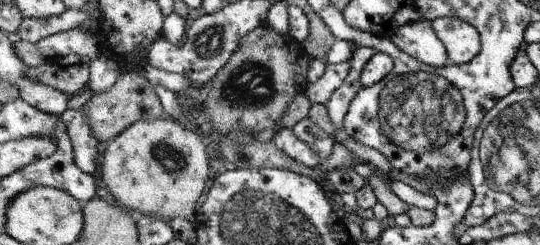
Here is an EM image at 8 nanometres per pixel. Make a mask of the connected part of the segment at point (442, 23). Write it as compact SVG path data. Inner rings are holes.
M454 17L436 18L432 21L432 26L447 48L452 64L467 65L478 56L482 48L482 39L475 26Z

